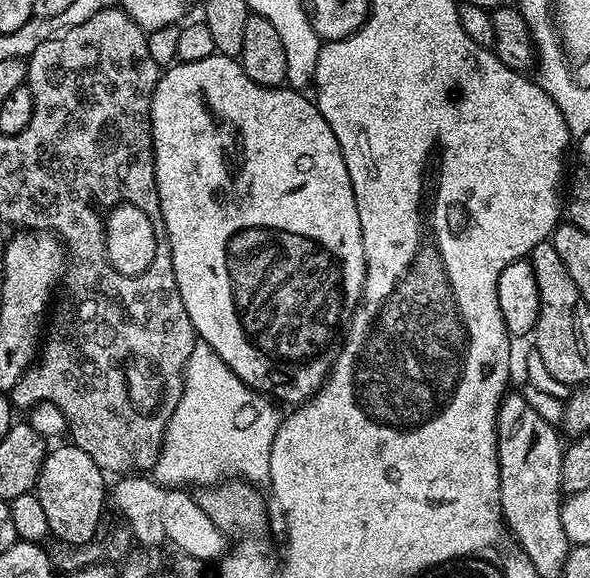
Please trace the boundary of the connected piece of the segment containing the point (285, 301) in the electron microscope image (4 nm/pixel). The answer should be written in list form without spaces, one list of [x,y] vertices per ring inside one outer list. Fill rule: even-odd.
[[[214,53],[211,57],[203,57],[203,61],[172,64],[158,78],[149,114],[149,127],[153,131],[153,183],[161,206],[159,223],[161,227],[165,226],[164,238],[170,245],[179,297],[183,297],[183,305],[187,309],[187,317],[191,317],[196,338],[215,349],[215,353],[219,353],[222,361],[248,387],[274,400],[293,403],[289,405],[300,405],[313,398],[317,388],[325,382],[331,370],[331,359],[321,354],[332,345],[336,335],[338,338],[343,320],[357,306],[365,289],[365,254],[359,209],[355,205],[355,193],[341,146],[339,141],[335,141],[335,133],[331,133],[331,125],[327,125],[321,116],[316,102],[301,95],[304,94],[300,90],[286,89],[284,86],[260,87],[251,81],[251,77],[247,77],[234,56]]]

